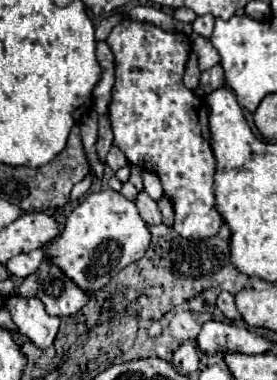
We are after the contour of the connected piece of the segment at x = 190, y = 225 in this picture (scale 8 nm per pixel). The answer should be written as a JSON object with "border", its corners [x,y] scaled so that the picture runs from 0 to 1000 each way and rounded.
{"border":[[[448,50],[433,55],[383,113],[412,139],[419,166],[419,218],[404,234],[404,271],[390,287],[390,308],[412,345],[412,382],[448,397],[462,424],[520,450],[549,450],[570,461],[592,518],[621,529],[635,582],[628,603],[679,629],[758,629],[787,613],[801,592],[801,571],[780,550],[773,503],[765,503],[765,461],[780,445],[780,418],[758,387],[758,334],[751,334],[751,276],[744,261],[671,234],[657,218],[664,176],[686,145],[686,97],[643,82],[592,82],[549,61],[505,61]]]}

